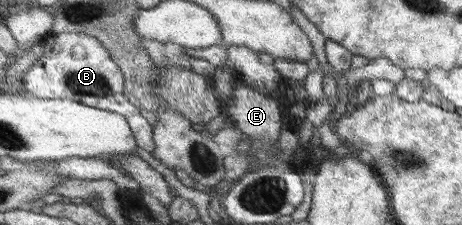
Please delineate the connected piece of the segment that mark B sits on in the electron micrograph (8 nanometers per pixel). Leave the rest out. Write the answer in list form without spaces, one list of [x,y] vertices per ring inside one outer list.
[[[61,32],[45,36],[39,44],[43,46],[42,56],[23,76],[22,85],[25,85],[26,93],[43,99],[69,99],[95,109],[117,113],[126,118],[139,149],[153,152],[153,129],[139,114],[139,108],[125,96],[125,77],[117,63],[111,61],[110,54],[103,49],[97,37],[85,33]]]

